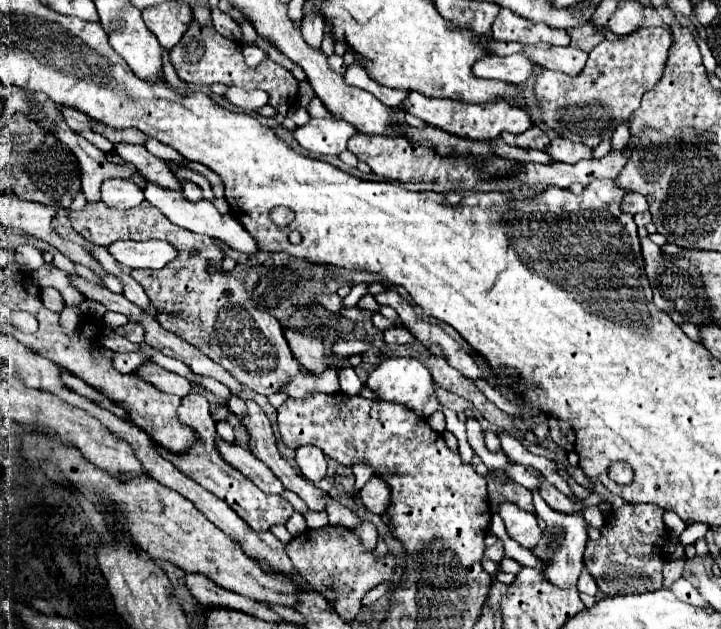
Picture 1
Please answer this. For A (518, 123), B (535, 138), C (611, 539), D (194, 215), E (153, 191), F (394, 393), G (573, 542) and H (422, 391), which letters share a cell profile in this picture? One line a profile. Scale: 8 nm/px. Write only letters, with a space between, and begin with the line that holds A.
A
B
C
D E
F H
G

